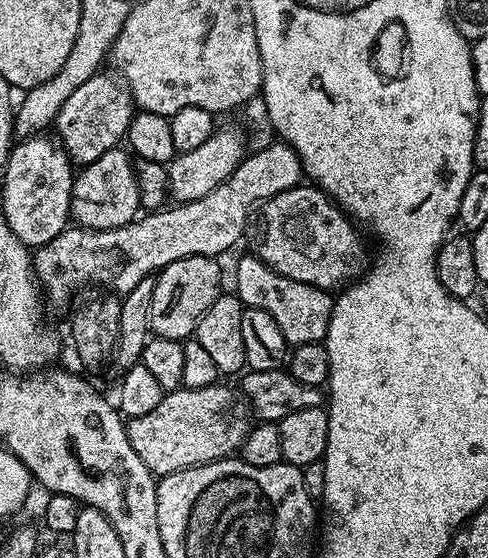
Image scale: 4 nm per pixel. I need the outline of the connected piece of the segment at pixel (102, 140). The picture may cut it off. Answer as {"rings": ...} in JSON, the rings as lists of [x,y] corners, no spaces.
{"rings":[[[107,73],[90,77],[90,81],[80,86],[66,101],[66,105],[58,109],[54,135],[60,146],[67,151],[73,164],[85,165],[98,161],[98,157],[107,150],[119,148],[127,136],[134,114],[132,94],[113,79]]]}

